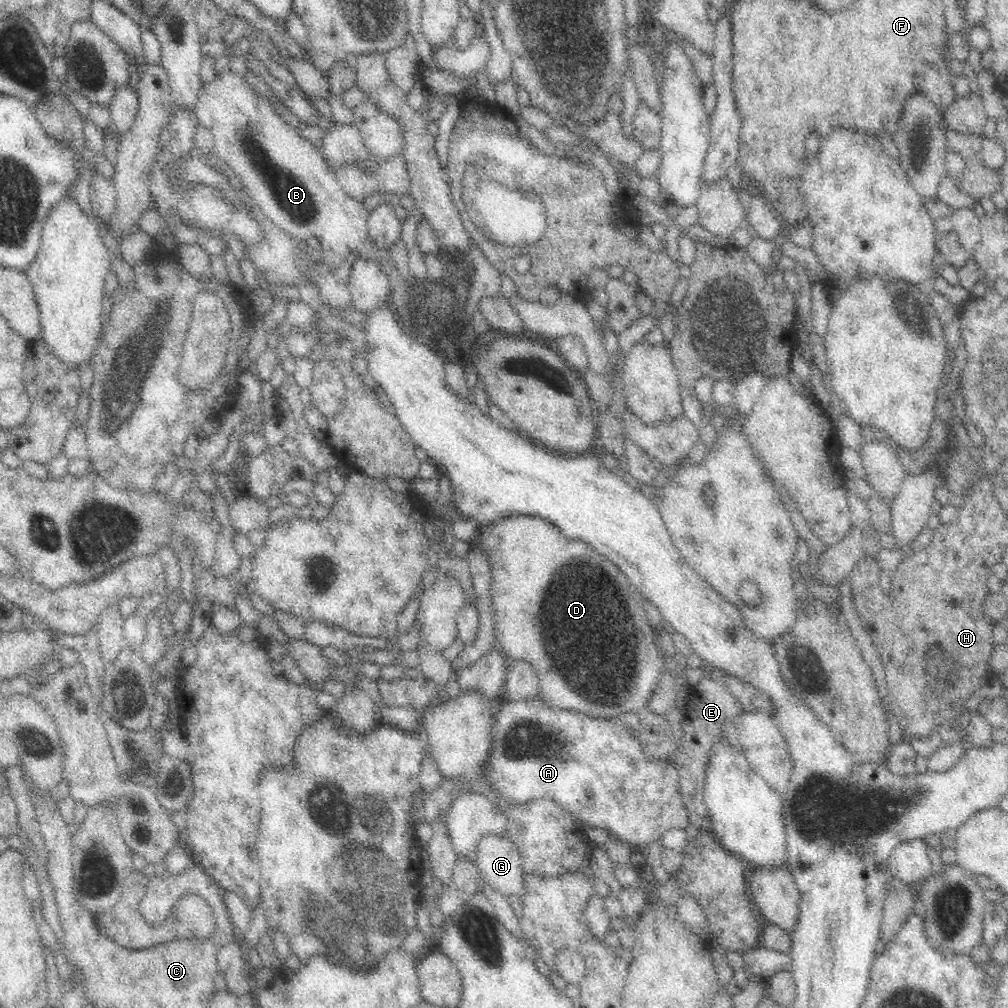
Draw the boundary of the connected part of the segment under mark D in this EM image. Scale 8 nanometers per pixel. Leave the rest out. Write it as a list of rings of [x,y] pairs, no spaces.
[[[508,514],[502,516],[494,522],[478,522],[478,526],[469,544],[480,547],[482,555],[486,557],[490,565],[490,602],[494,612],[494,637],[496,648],[503,654],[508,664],[515,662],[526,662],[537,673],[539,679],[538,697],[544,701],[544,706],[552,710],[570,710],[578,714],[586,714],[592,718],[620,718],[625,712],[634,713],[640,716],[642,711],[650,711],[647,708],[651,696],[658,690],[660,680],[662,680],[664,670],[668,669],[668,661],[658,654],[654,645],[655,630],[649,626],[642,606],[642,598],[636,594],[636,590],[624,580],[624,574],[618,572],[616,566],[606,562],[602,556],[598,556],[594,550],[590,550],[584,542],[580,540],[566,540],[556,526],[548,524],[546,520],[540,520],[536,516],[522,514]]]

